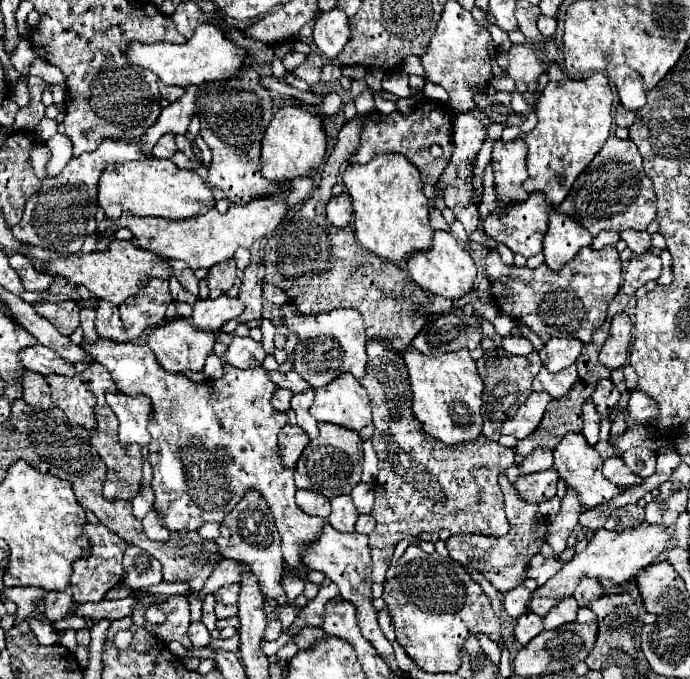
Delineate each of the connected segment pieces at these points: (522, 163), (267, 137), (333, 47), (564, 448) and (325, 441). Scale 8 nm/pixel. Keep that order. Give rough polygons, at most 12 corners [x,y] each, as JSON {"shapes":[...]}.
{"shapes":[[[524,140],[494,144],[500,210],[526,202]],[[280,108],[262,140],[268,180],[314,176],[326,156],[322,118]],[[334,8],[316,20],[314,42],[336,58],[348,40],[348,16]],[[582,434],[554,448],[554,468],[584,508],[620,488],[602,476],[602,458]],[[318,422],[294,466],[296,488],[350,494],[362,474],[358,432]]]}

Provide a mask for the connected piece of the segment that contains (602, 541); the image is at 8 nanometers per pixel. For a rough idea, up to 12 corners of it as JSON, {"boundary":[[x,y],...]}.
{"boundary":[[666,526],[600,528],[534,596],[566,598],[578,582],[626,584],[658,560]]}

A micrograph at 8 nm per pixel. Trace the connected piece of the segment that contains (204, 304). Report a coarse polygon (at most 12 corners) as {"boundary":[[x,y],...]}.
{"boundary":[[222,294],[194,304],[194,322],[218,330],[244,312],[244,302]]}

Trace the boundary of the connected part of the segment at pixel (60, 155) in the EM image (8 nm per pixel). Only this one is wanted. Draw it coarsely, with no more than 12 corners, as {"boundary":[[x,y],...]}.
{"boundary":[[64,134],[46,142],[52,152],[48,176],[58,176],[72,158],[70,138]]}

